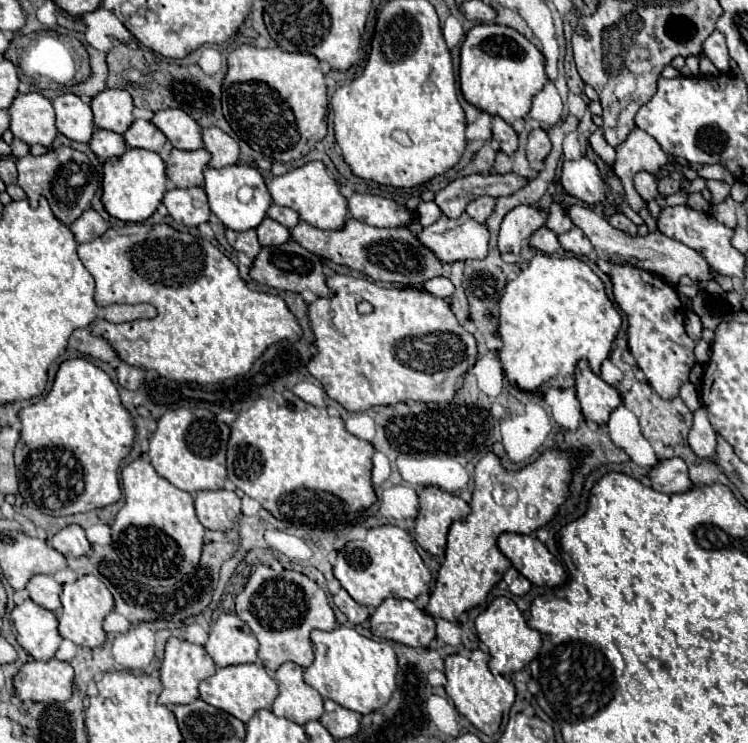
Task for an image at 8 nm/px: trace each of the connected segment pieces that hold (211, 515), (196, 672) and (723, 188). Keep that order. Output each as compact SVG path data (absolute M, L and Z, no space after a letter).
M203 490L195 494L199 522L207 530L231 530L241 516L241 498L231 490Z
M169 638L165 646L165 658L161 662L161 682L163 682L163 692L159 694L159 704L165 706L175 706L175 704L191 704L199 698L199 682L213 676L217 670L215 662L211 656L205 652L203 646L191 644L181 638Z
M709 180L707 182L707 188L711 190L711 194L713 194L713 198L711 198L711 202L721 202L727 194L729 194L729 184L727 182L721 182L721 180Z

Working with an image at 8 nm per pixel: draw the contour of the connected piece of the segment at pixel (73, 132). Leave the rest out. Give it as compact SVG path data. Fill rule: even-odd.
M67 92L51 100L57 118L57 130L75 142L89 142L95 130L93 114L89 104L85 104L79 96Z

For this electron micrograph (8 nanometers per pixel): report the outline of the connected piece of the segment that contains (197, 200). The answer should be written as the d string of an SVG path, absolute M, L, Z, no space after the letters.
M173 188L163 196L163 204L169 210L169 216L183 226L199 226L209 220L211 210L207 206L207 196L203 188Z

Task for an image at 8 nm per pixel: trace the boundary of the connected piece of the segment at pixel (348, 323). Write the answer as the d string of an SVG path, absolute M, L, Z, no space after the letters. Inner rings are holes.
M343 274L329 276L327 286L335 290L335 296L317 298L307 308L317 348L307 370L323 384L329 398L337 400L349 412L363 412L377 404L393 406L407 400L445 402L453 398L453 384L475 364L477 344L473 334L469 334L451 314L451 308L443 298L427 294L421 288L383 288L371 280ZM363 300L373 306L369 316L359 316L357 312L357 304Z

